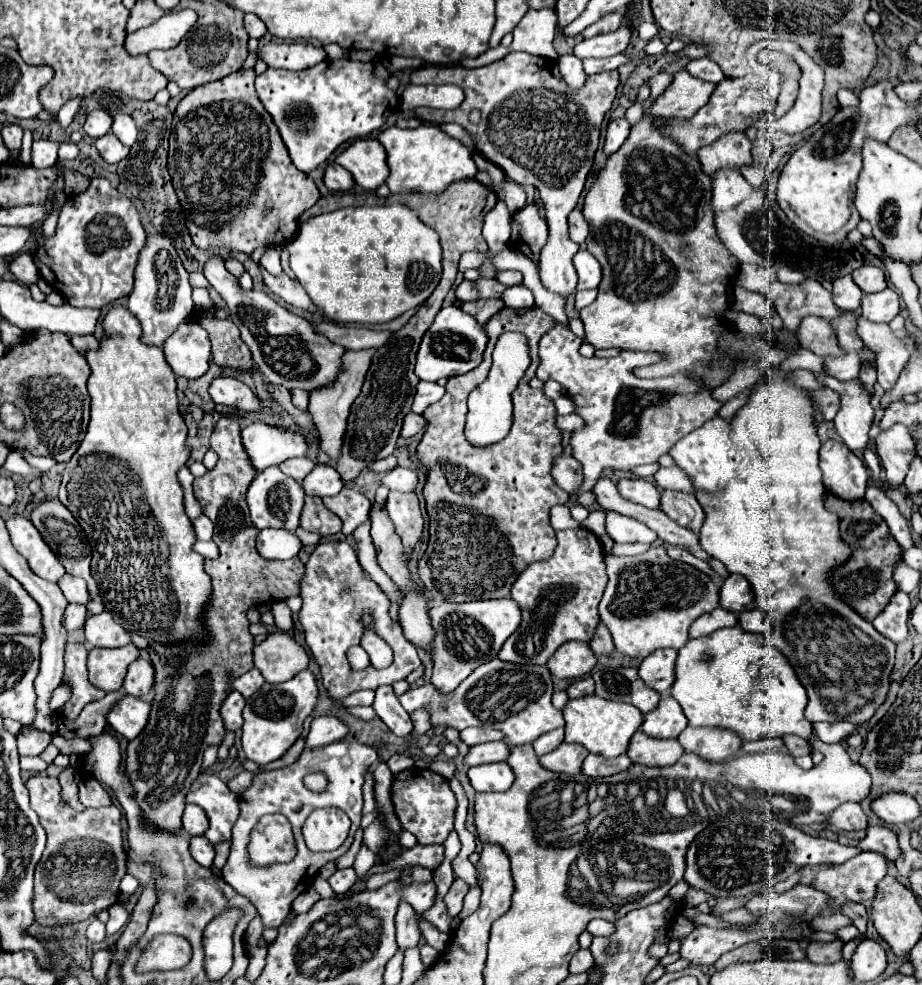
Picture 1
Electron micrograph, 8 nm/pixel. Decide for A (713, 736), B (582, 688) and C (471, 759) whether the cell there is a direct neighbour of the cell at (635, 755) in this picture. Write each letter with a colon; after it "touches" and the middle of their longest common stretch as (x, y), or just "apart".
A: touches (681, 746)
B: apart
C: apart

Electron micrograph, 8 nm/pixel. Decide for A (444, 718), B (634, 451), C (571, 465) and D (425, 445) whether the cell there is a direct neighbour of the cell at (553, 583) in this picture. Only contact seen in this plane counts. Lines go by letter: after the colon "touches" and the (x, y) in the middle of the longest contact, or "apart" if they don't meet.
A: touches (520, 663)
B: apart
C: apart
D: touches (535, 561)

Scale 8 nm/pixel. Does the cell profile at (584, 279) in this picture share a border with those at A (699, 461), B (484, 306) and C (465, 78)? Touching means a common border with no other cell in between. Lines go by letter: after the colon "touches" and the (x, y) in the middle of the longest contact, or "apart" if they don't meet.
A: apart
B: apart
C: touches (575, 270)

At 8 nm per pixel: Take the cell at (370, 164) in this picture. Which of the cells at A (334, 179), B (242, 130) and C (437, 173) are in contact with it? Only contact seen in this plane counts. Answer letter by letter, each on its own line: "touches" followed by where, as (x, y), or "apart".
A: touches (347, 171)
B: apart
C: touches (386, 158)

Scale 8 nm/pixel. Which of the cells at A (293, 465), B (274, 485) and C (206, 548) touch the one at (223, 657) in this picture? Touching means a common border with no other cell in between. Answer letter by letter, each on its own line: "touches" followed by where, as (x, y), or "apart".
A: apart
B: touches (247, 505)
C: touches (219, 551)

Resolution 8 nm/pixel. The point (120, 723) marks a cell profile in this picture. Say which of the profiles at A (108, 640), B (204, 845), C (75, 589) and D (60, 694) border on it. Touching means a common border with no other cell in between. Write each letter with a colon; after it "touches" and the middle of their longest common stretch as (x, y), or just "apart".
A: apart
B: apart
C: apart
D: apart

